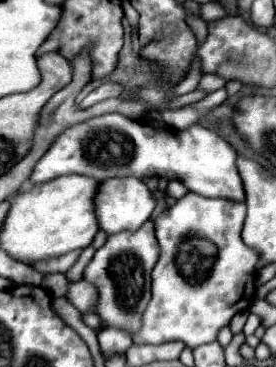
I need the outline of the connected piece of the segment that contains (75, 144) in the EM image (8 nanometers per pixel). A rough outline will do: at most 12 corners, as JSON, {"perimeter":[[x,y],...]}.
{"perimeter":[[121,113],[67,127],[31,173],[177,179],[243,201],[215,131]]}

